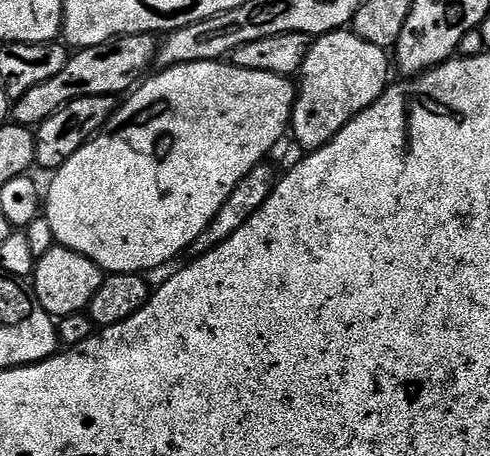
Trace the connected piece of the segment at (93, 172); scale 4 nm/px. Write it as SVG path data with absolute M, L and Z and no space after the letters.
M228 61L219 62L196 62L195 64L183 64L182 66L170 66L162 69L161 74L146 77L118 105L116 112L109 117L109 122L79 152L71 156L52 175L53 183L43 198L43 217L51 224L53 241L56 245L65 246L68 250L79 252L87 256L102 271L111 274L139 274L144 275L145 270L153 270L156 266L161 266L164 262L172 260L176 254L185 254L189 245L197 239L199 232L211 224L213 217L223 208L223 204L235 192L235 184L251 172L251 168L262 165L266 161L265 154L269 154L277 146L280 140L291 126L293 116L293 102L297 98L297 86L294 85L284 74L272 74L271 72L251 72L238 66L230 64Z

